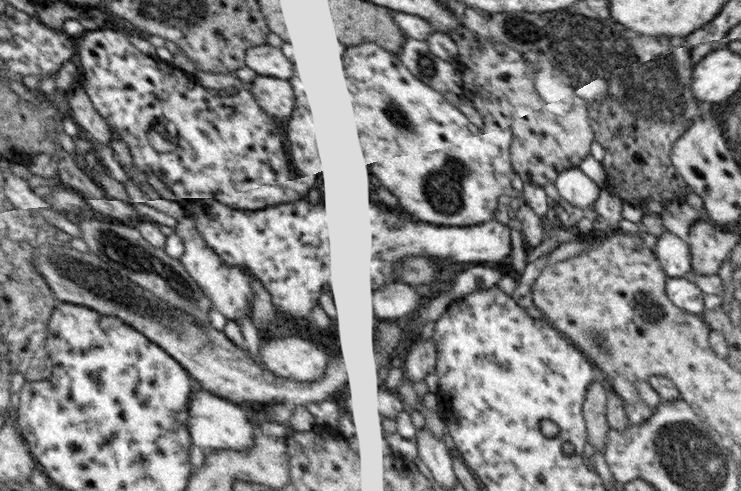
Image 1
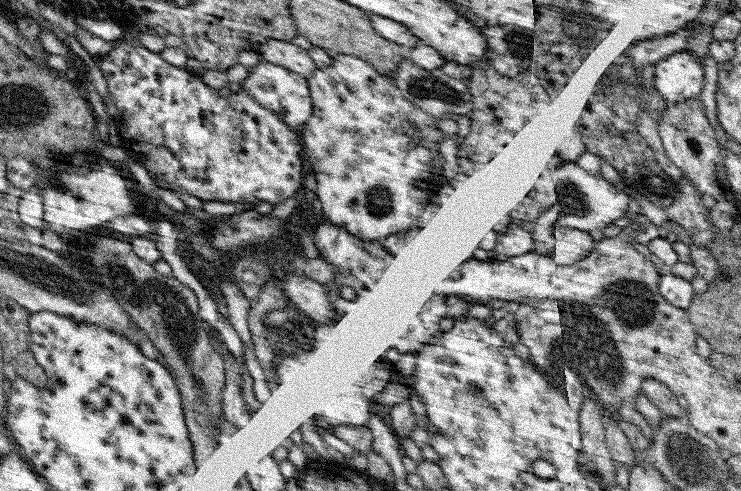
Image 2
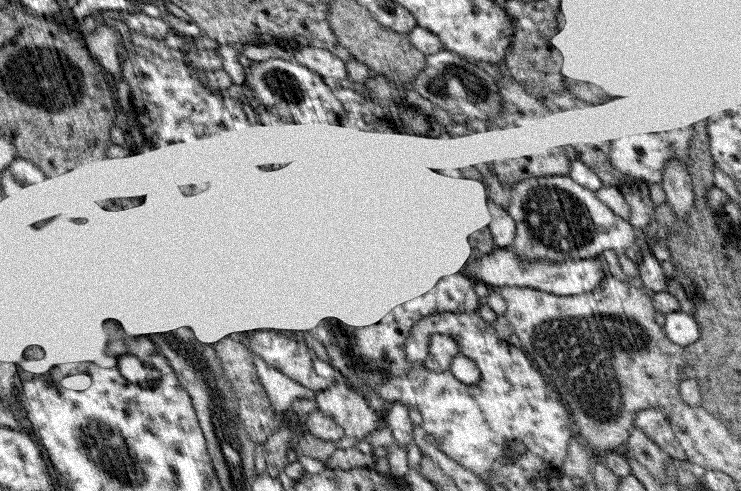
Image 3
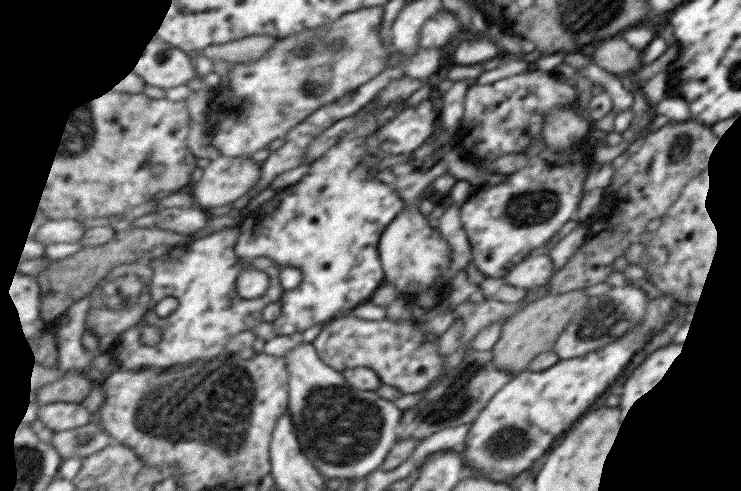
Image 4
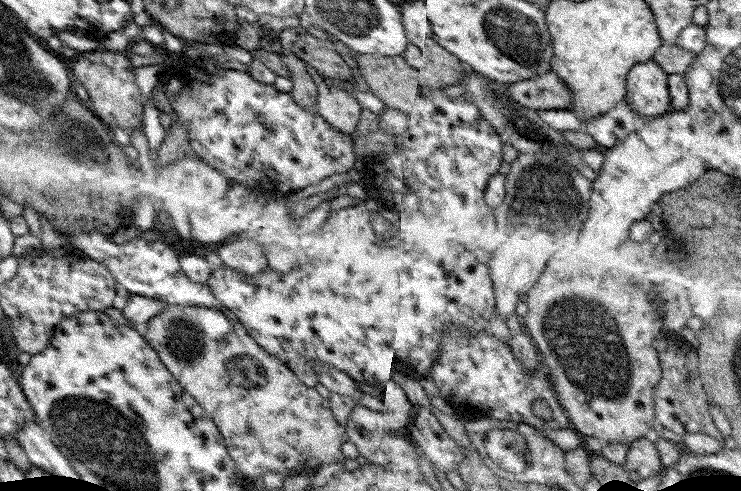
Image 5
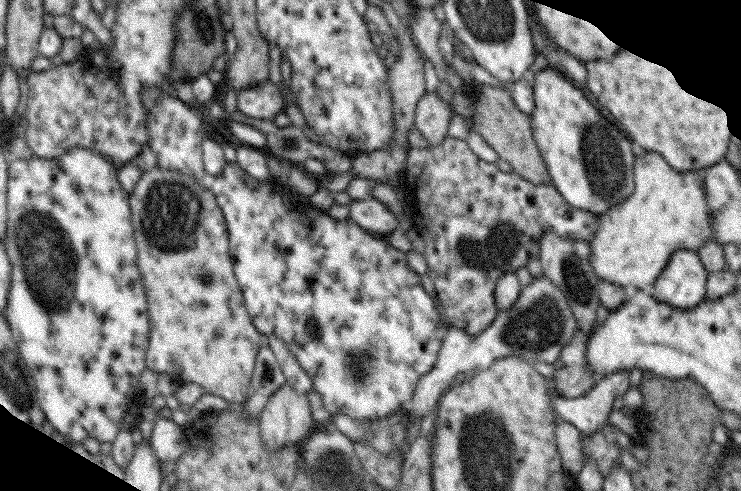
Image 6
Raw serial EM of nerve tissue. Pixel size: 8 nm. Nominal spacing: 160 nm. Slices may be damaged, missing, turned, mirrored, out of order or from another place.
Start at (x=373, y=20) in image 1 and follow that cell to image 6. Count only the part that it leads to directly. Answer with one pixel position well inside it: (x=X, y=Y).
(x=496, y=119)

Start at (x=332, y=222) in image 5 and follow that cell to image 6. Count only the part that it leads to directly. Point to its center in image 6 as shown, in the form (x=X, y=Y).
(x=368, y=212)

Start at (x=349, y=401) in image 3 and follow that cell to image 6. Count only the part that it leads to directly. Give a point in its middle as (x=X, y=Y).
(x=288, y=418)

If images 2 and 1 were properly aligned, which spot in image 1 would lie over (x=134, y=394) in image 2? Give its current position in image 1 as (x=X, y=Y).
(x=146, y=387)

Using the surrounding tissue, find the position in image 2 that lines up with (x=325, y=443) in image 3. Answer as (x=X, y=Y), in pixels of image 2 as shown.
(x=333, y=448)

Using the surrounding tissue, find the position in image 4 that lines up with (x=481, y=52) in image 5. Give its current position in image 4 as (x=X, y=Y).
(x=497, y=413)

